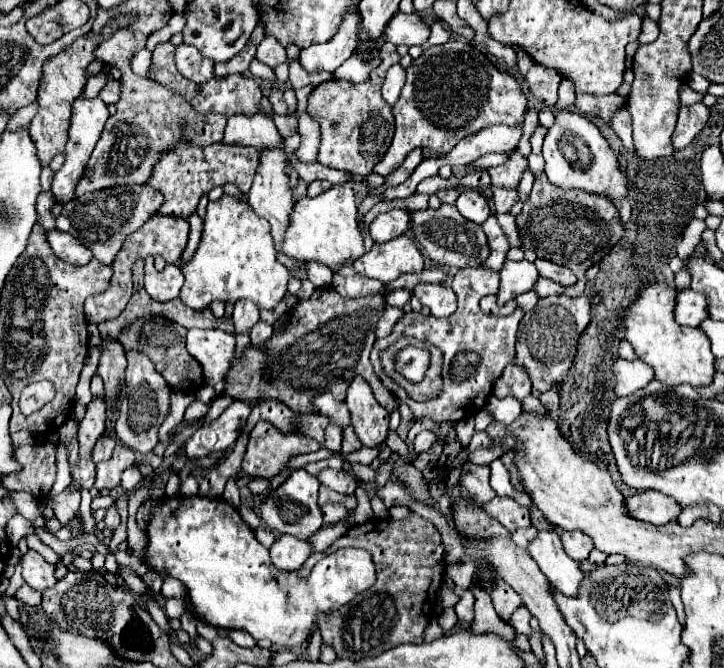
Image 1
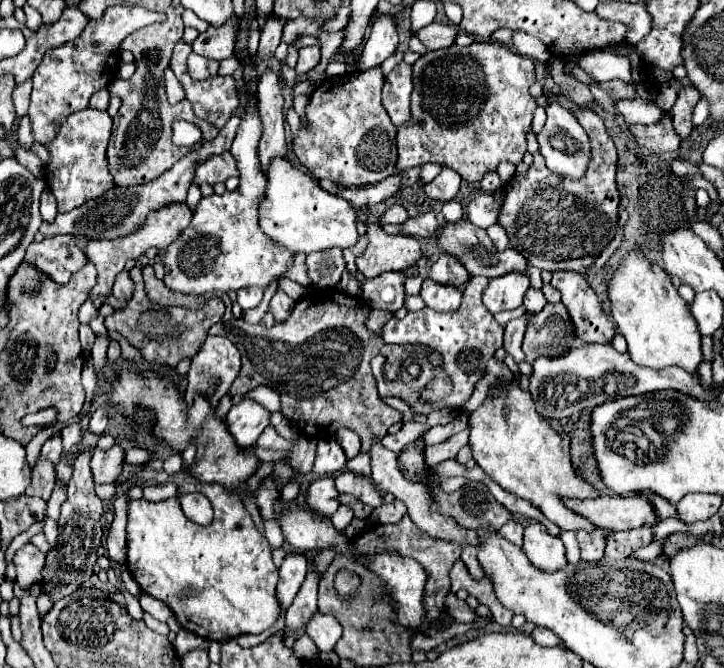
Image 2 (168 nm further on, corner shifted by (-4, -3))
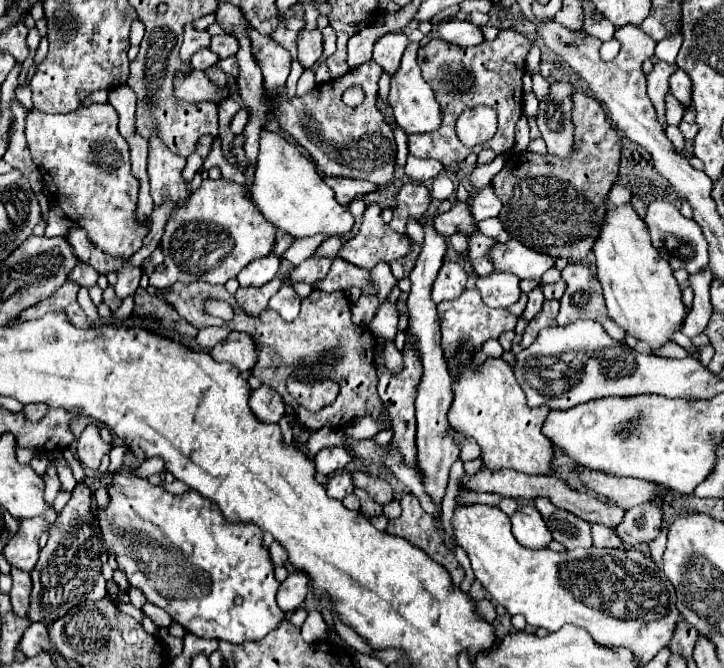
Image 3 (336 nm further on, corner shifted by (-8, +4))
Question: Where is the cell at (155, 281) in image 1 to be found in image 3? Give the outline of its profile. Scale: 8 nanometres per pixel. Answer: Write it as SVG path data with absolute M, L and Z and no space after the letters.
M92 104L80 106L76 112L70 114L44 114L38 110L30 110L26 116L26 140L32 154L34 164L38 166L46 188L54 196L56 204L64 210L66 218L78 224L88 232L88 240L96 244L102 252L112 258L124 260L122 266L116 270L116 294L118 298L132 296L140 284L142 270L130 264L130 256L140 250L148 228L136 220L136 204L138 204L138 188L140 182L130 170L130 150L126 140L118 132L118 114L110 104Z

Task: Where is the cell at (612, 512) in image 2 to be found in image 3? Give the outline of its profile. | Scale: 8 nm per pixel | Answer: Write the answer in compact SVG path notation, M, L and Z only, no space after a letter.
M480 468L476 474L468 476L464 474L460 478L460 488L470 490L470 492L490 492L490 494L498 494L504 498L516 498L516 500L536 500L536 498L548 498L552 500L552 504L556 504L558 508L590 522L590 524L604 524L608 528L616 528L620 524L620 520L624 518L624 510L618 508L612 502L602 502L598 498L594 498L592 494L582 494L572 490L564 480L556 478L556 476L534 476L534 474L522 474L516 470L488 470L488 468Z

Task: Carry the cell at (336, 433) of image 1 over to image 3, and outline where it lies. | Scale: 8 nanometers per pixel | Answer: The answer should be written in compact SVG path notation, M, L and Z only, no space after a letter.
M324 448L316 454L314 458L314 464L316 464L316 470L324 476L330 476L334 472L340 472L346 468L346 464L350 462L350 454L344 450L344 448Z

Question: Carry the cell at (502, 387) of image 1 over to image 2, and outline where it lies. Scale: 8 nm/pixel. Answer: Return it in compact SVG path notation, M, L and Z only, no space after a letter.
M514 319L506 325L506 333L504 333L504 349L506 353L516 361L522 363L524 361L524 353L522 353L522 339L524 339L524 331L526 331L526 319Z

